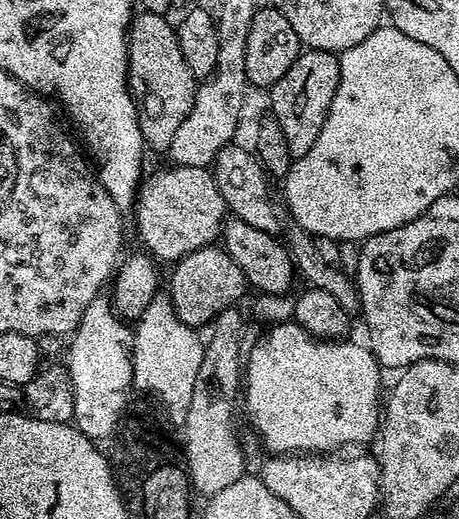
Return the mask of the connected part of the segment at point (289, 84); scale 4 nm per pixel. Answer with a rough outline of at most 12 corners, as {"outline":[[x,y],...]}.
{"outline":[[306,49],[268,91],[294,159],[311,152],[340,79]]}

